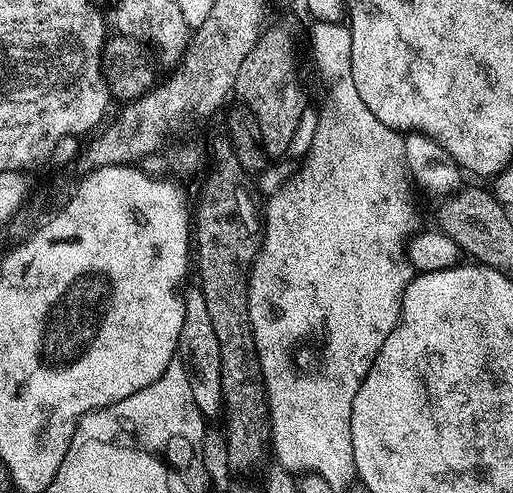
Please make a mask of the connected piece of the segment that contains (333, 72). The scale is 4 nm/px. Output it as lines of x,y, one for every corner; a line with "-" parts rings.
312,22
311,27
311,47
315,50
315,67
328,79
331,84
327,87
327,99
331,102
331,108
328,109
327,115
323,115
319,119
319,115
315,109
309,109
305,113
301,113
301,121
297,125
297,130
293,133
293,141
289,141
287,146
287,155
307,155
303,159
303,164
300,167
294,168
291,178
286,179
281,185
281,189
277,189
277,193
273,193
267,200
267,215
265,211
265,222
262,224
261,230
263,233
263,244
259,247
259,255
255,259
255,264
251,267
251,277
247,280
247,292
249,293
249,317
253,325
253,333
255,334
255,344
259,350
259,360
261,361
261,369
263,370
263,382
267,384
267,405
271,412
271,433
273,436
273,451
279,454
278,466
284,471
292,473
313,473
321,474
323,471
355,471
349,467
355,467
353,455
343,455
343,419
351,419
353,417
353,397
357,397
357,389
361,385
361,381
365,381
365,377
369,373
369,369
373,365
373,361
377,357
377,353
381,353
381,345
385,345
385,337
389,337
389,333
393,333
393,329
399,323
399,314
403,308
403,294
405,289
411,284
413,278
413,268
408,259
408,242
412,236
416,234
415,227
415,195
413,190
413,180
411,174
407,171
405,165
405,145
403,144
403,135
400,132
394,131
389,125
385,125
381,121
377,121
377,117
373,117
373,113
369,113
369,109
365,106
365,101
361,101
361,96
357,93
357,85
353,85
353,65
351,64
351,50
353,49
353,37
351,36
350,26
346,22
342,23
320,23

